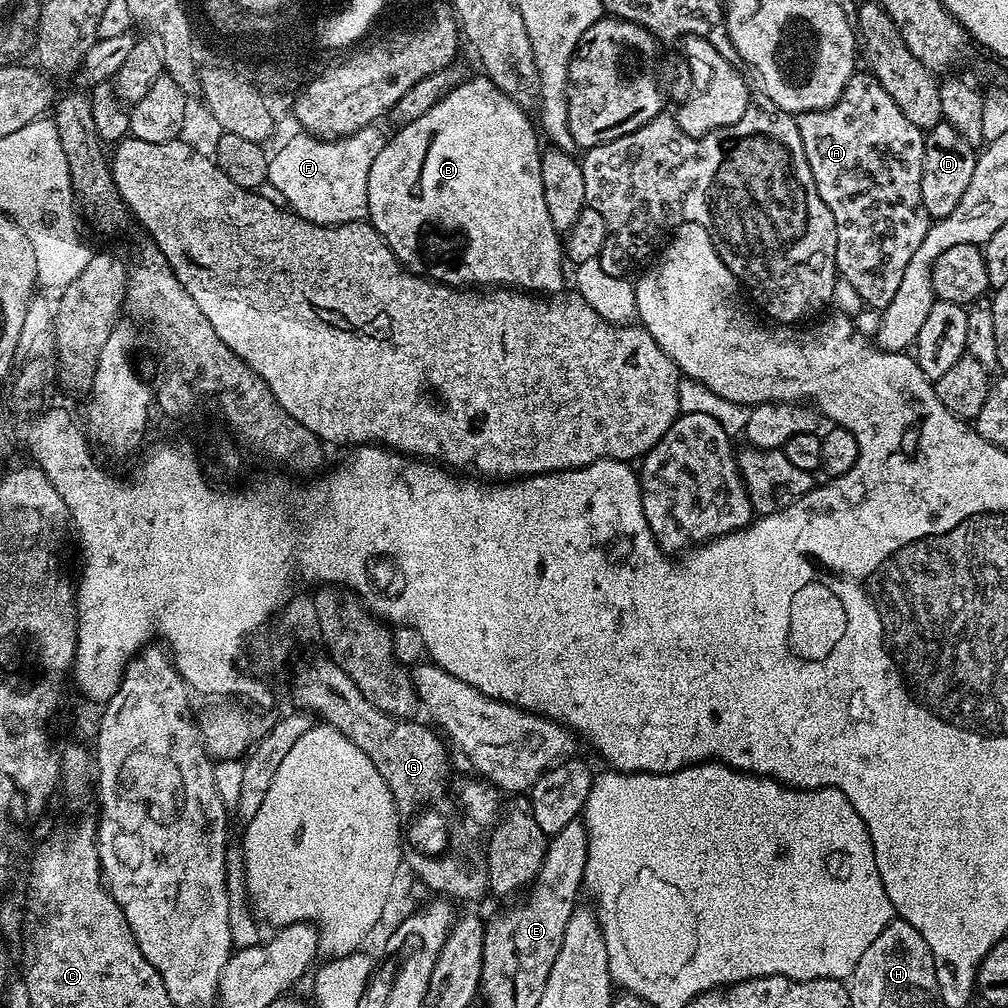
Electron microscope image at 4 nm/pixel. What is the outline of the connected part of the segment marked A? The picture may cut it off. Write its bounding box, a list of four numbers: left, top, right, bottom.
[796,70,930,310]

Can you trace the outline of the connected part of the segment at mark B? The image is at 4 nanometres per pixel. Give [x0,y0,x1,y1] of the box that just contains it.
[367,74,566,294]

